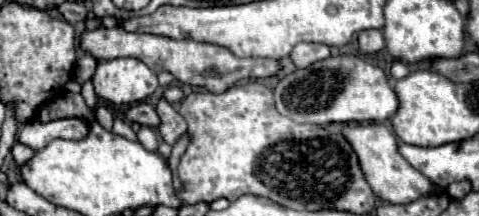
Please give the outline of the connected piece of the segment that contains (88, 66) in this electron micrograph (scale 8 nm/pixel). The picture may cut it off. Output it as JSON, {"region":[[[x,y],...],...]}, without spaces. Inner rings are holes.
{"region":[[[83,54],[79,60],[77,60],[77,68],[75,68],[75,80],[79,84],[87,82],[93,72],[95,72],[95,66],[97,66],[97,60],[91,56],[91,54]]]}

